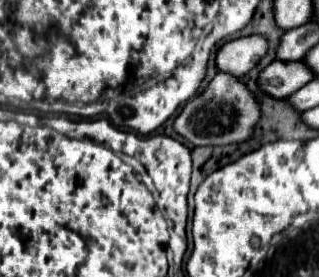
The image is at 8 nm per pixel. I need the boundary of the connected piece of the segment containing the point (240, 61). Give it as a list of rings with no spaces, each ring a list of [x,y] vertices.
[[[247,36],[237,38],[223,44],[215,54],[215,66],[219,72],[227,72],[231,76],[247,74],[267,52],[267,40],[263,36]]]

